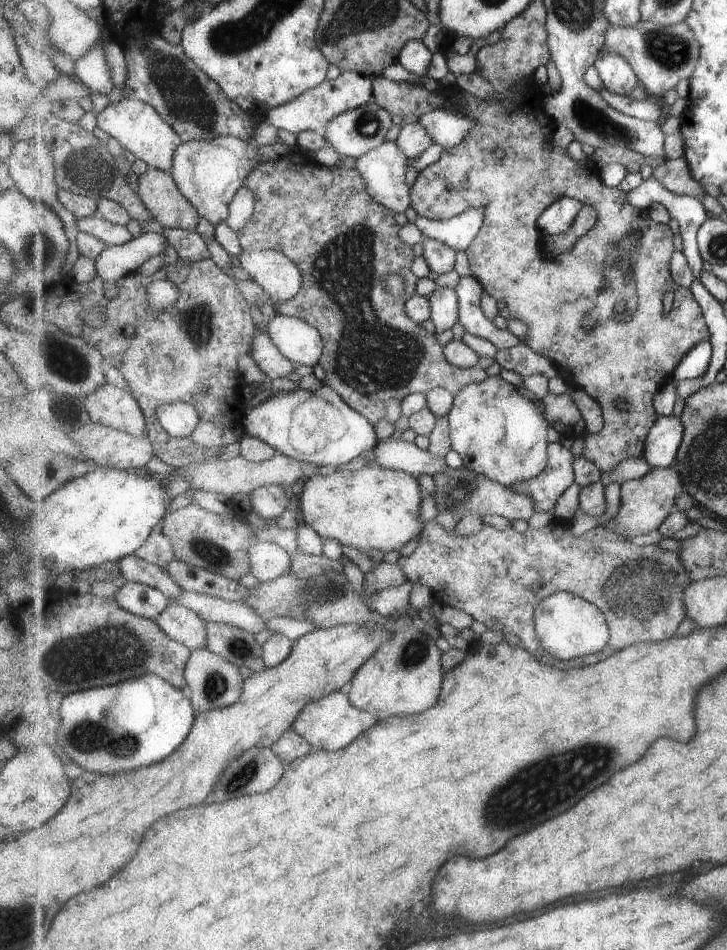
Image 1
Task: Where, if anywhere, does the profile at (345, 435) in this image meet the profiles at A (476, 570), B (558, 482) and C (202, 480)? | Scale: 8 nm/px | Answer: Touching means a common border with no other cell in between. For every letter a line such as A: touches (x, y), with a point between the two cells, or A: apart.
A: apart
B: apart
C: touches (303, 461)

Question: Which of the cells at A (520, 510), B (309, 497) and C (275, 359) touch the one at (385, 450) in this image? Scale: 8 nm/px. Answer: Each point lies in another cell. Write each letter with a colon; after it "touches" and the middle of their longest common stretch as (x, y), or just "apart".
A: touches (440, 472)
B: touches (397, 470)
C: apart

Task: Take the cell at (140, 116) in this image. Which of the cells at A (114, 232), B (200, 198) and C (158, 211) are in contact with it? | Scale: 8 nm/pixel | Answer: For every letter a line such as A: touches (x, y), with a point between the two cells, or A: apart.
A: apart
B: touches (173, 156)
C: touches (160, 169)

